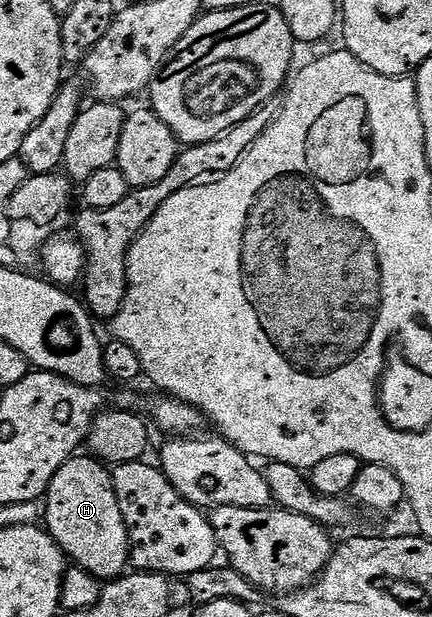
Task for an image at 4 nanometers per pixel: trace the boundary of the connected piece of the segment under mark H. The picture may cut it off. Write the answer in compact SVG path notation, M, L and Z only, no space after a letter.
M93 456L82 457L70 458L52 476L44 495L44 526L73 565L90 570L100 580L113 580L131 561L130 532L116 500L111 471Z

